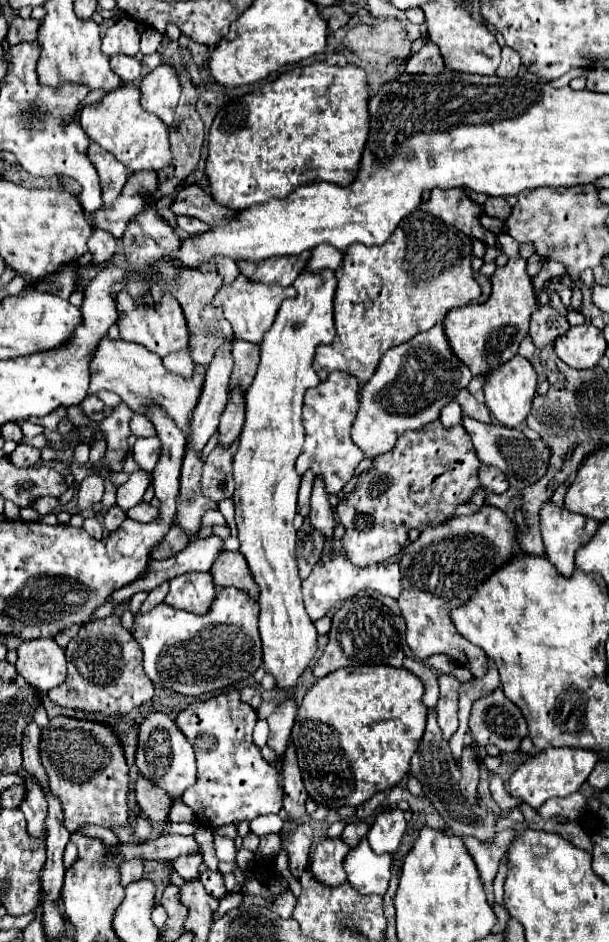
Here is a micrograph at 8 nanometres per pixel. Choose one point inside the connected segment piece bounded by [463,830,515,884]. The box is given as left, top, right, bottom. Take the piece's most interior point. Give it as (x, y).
(487, 855)

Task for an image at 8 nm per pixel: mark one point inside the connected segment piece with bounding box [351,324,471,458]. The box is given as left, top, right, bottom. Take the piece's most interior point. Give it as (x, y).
(413, 381)

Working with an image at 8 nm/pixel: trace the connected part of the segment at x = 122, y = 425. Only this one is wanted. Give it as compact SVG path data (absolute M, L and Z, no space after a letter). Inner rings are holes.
M121 402L117 408L113 408L111 412L107 412L107 416L99 422L99 428L107 440L107 466L113 472L121 472L121 458L127 450L127 438L131 436L129 430L129 420L135 412L131 408L127 408L125 402Z

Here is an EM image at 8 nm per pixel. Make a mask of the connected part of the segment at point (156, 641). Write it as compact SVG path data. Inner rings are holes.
M229 586L221 588L217 600L211 604L211 610L203 616L187 610L175 610L167 604L159 604L147 614L135 614L133 638L141 644L145 652L143 658L145 672L155 684L175 690L179 694L201 696L243 682L245 678L255 674L255 670L261 666L261 638L257 622L259 622L259 602L249 598L249 594L245 594L243 590Z

